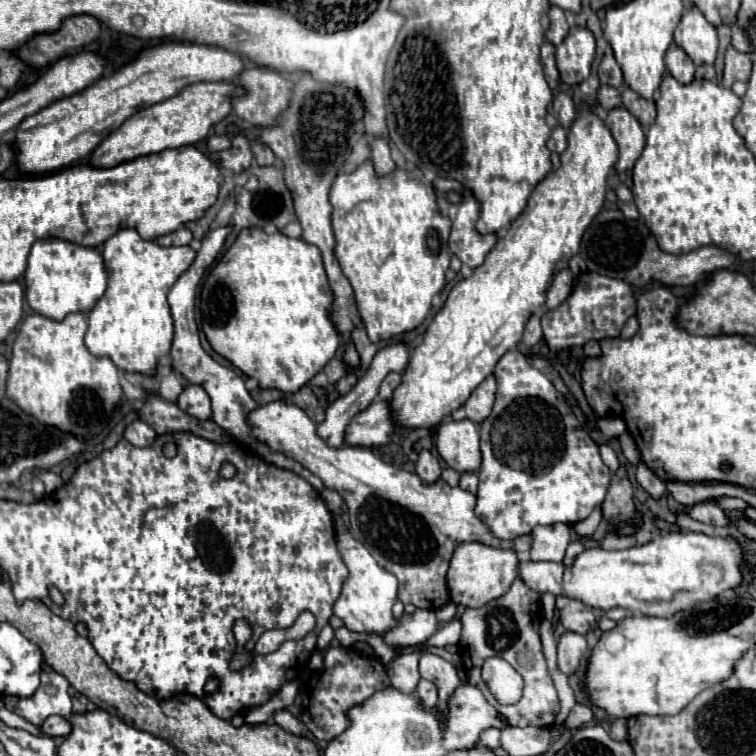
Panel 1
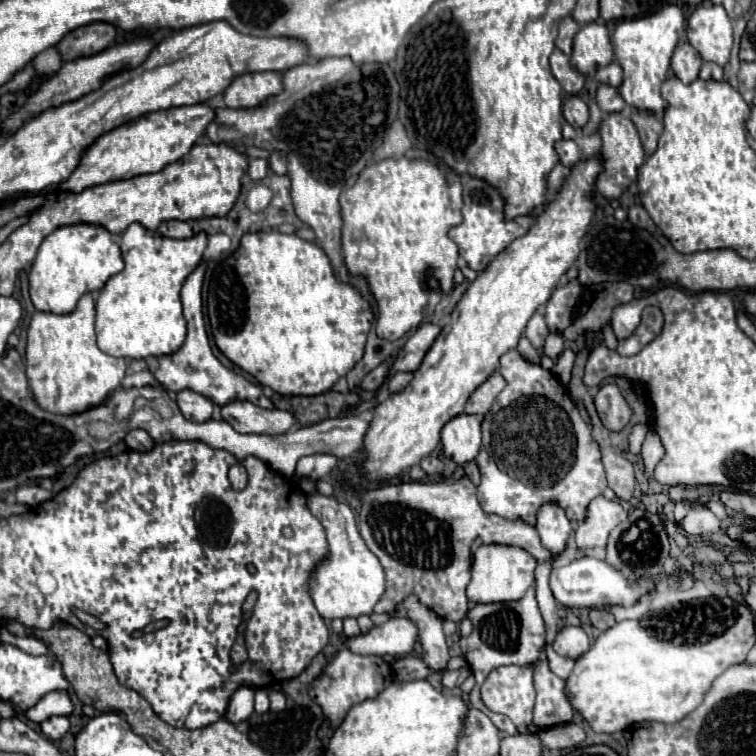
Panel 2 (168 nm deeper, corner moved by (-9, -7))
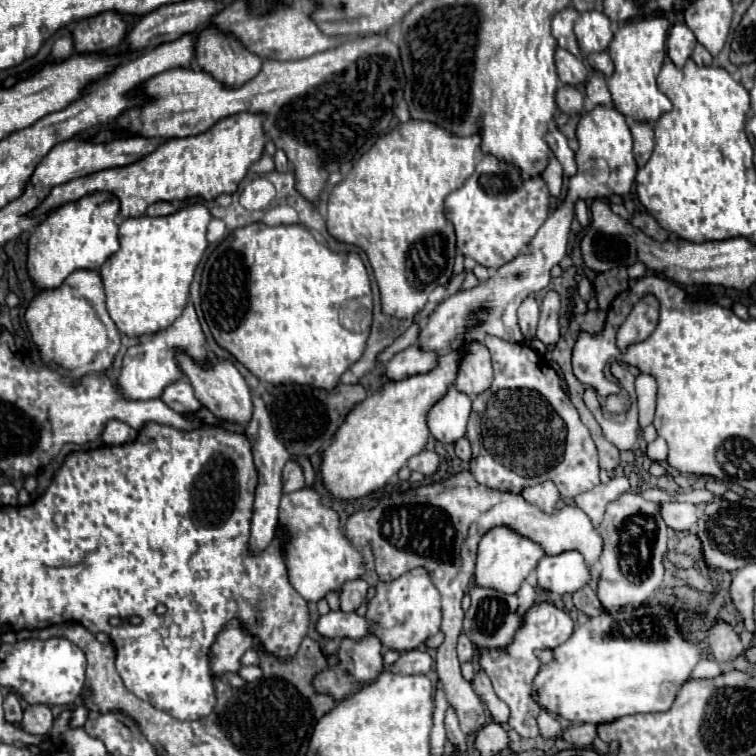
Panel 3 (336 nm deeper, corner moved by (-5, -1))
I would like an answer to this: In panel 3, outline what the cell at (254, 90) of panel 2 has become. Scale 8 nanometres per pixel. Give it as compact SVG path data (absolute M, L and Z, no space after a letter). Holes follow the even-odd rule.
M209 26L199 32L199 42L197 42L197 54L195 54L195 64L211 74L217 82L221 82L225 88L241 88L245 82L253 80L263 66L263 60L249 50L245 50L233 36L221 34L215 26Z

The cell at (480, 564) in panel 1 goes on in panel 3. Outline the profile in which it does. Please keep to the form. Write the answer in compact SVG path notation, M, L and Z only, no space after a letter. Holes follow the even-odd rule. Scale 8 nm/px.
M497 526L489 530L481 542L477 552L477 564L475 564L475 584L481 588L493 588L501 590L505 594L515 594L523 580L537 568L537 562L545 556L545 552L531 540L515 534L513 530L505 526Z

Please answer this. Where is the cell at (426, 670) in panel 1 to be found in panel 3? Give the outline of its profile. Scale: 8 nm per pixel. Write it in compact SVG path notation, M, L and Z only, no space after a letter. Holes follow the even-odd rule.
M415 568L393 582L377 582L377 594L369 600L367 618L375 622L375 636L383 646L405 652L421 648L431 636L441 630L441 598L427 570Z

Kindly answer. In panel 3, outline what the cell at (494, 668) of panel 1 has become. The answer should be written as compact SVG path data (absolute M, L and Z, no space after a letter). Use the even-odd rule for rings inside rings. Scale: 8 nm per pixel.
M541 602L539 606L535 604L523 618L521 628L515 634L515 640L511 642L511 646L503 648L503 650L485 650L485 652L477 652L479 654L479 666L485 670L485 674L491 678L493 690L495 694L511 708L511 716L509 716L509 726L525 738L535 738L539 734L537 728L537 716L539 716L539 706L537 702L533 702L531 698L531 686L533 686L533 678L535 678L539 668L540 661L535 656L535 650L539 648L555 648L561 642L567 642L571 638L575 630L575 622L573 618L565 612L555 608L549 602Z

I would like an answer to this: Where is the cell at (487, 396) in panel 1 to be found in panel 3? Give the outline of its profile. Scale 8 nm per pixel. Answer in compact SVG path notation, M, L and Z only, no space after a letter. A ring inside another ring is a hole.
M479 342L467 344L465 352L467 354L461 360L455 388L467 396L477 396L489 390L489 386L493 384L491 356L489 356L489 350Z

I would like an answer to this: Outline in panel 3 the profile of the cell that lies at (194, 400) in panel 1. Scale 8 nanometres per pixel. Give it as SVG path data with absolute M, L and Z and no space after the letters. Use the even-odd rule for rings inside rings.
M179 380L167 386L161 394L161 400L179 414L193 414L201 408L201 402L195 398L195 390L189 380Z

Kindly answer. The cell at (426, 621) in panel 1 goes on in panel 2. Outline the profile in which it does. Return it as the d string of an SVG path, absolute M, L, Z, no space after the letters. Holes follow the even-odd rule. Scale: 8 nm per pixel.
M391 618L385 624L373 626L367 634L357 634L357 636L341 636L343 644L355 652L355 654L375 654L375 656L407 656L413 652L417 644L417 628L411 620L407 618Z

